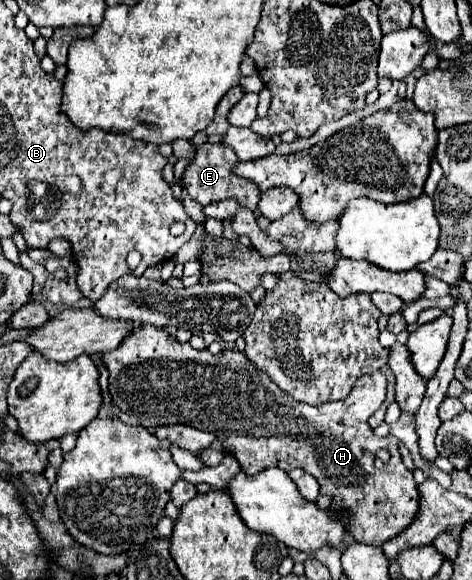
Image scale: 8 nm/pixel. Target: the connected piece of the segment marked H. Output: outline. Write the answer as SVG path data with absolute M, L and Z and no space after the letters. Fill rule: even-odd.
M154 325L140 327L116 351L104 353L104 363L110 371L110 397L114 405L120 407L124 421L146 429L174 423L208 429L216 435L224 449L238 459L242 471L248 475L256 475L268 467L280 467L287 473L296 467L308 471L318 479L320 493L334 497L334 507L350 509L352 517L348 533L358 543L382 545L388 539L394 539L400 531L404 531L404 527L408 527L408 523L412 523L412 519L416 519L416 511L420 511L418 483L404 467L396 449L396 439L392 439L392 435L376 437L368 425L368 417L386 399L386 379L382 373L362 375L344 401L306 405L288 397L266 373L258 371L242 351L224 349L218 355L212 355L208 349L198 351L190 343L180 343L176 337ZM380 449L390 451L390 461L384 469L374 467L374 459Z

